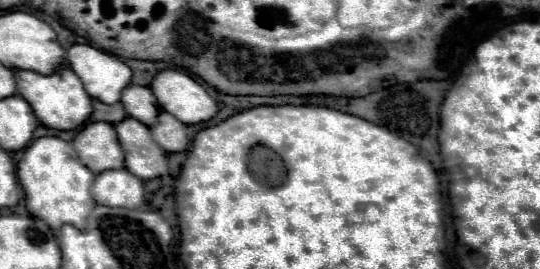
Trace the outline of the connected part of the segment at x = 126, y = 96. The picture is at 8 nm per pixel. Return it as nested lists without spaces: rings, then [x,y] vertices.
[[[127,86],[125,92],[121,92],[121,102],[129,116],[141,120],[145,126],[155,124],[159,106],[149,86]]]

